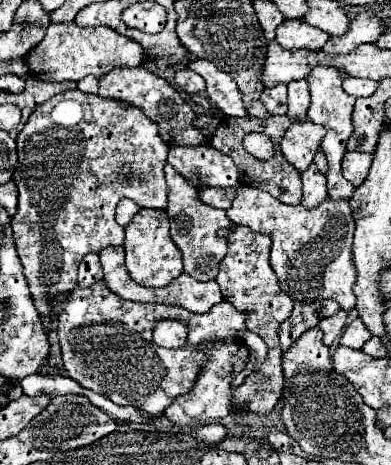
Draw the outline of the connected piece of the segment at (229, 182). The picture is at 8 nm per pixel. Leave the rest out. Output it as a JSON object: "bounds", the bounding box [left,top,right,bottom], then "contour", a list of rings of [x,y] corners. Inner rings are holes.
{"bounds":[167,146,237,188],"contour":[[[173,146],[167,162],[197,188],[237,186],[237,168],[233,160],[211,146]]]}

